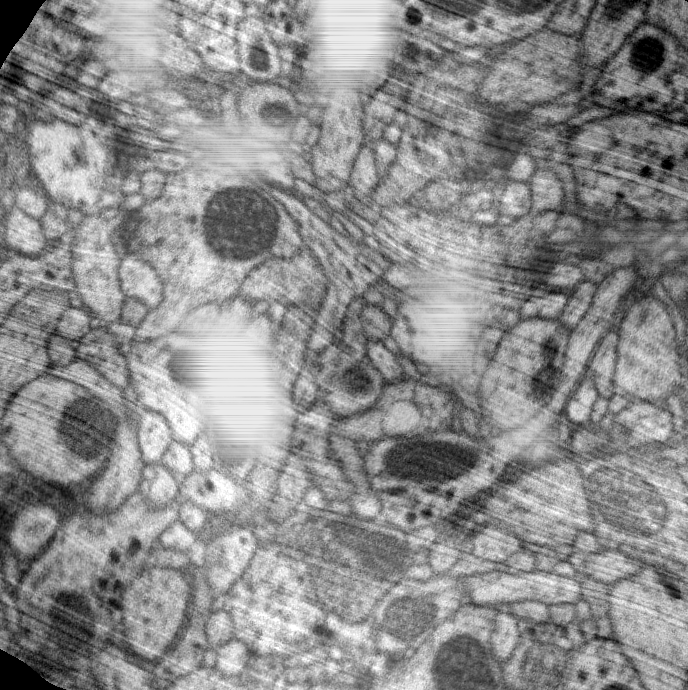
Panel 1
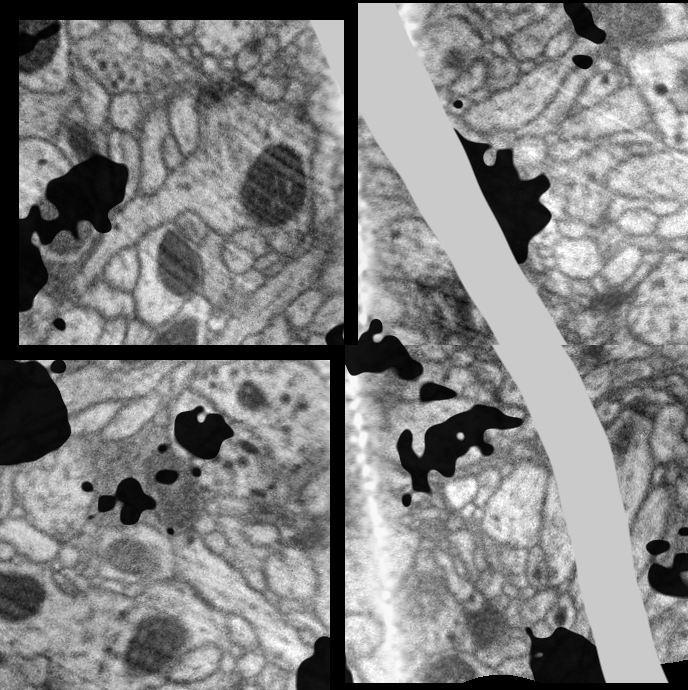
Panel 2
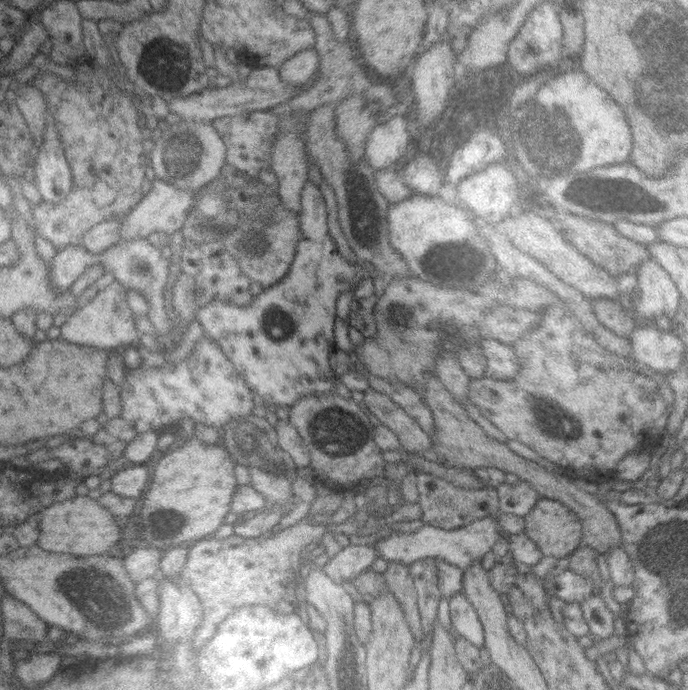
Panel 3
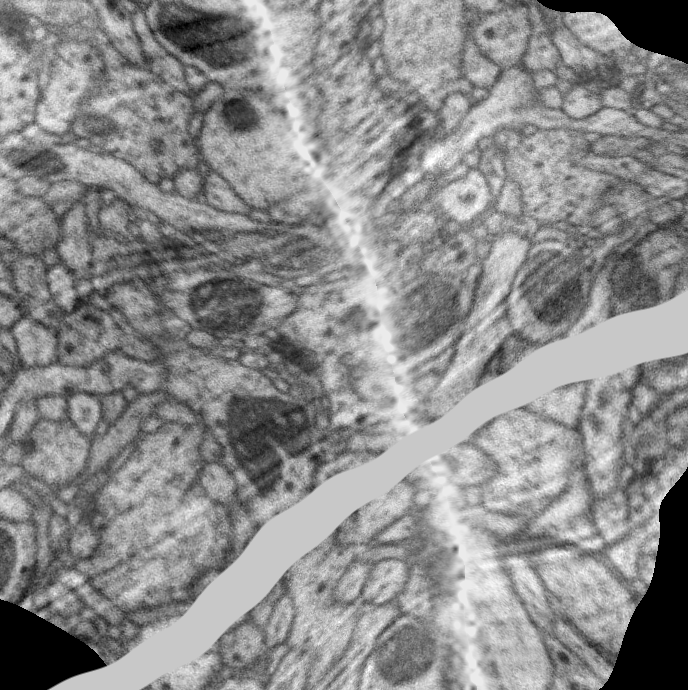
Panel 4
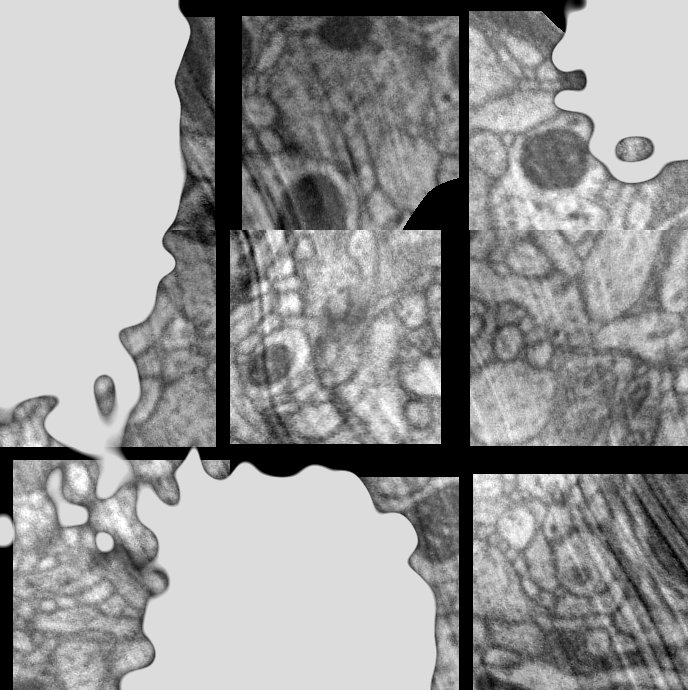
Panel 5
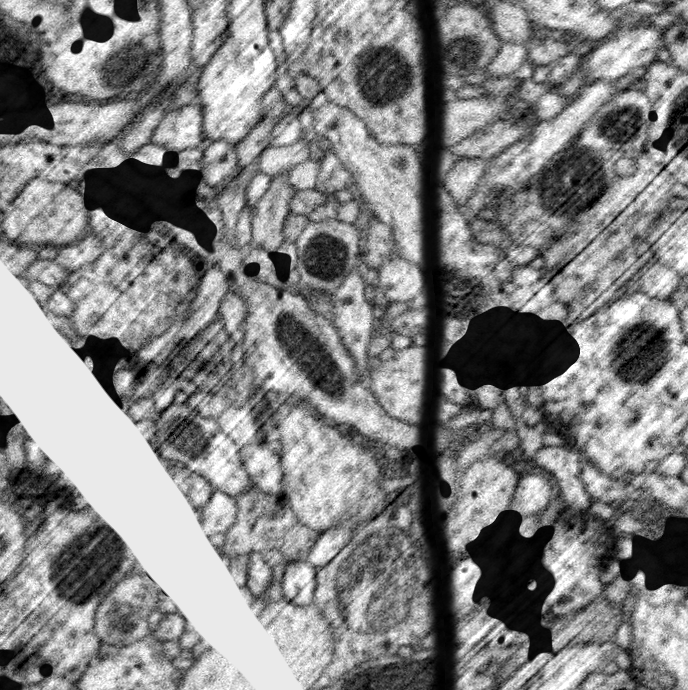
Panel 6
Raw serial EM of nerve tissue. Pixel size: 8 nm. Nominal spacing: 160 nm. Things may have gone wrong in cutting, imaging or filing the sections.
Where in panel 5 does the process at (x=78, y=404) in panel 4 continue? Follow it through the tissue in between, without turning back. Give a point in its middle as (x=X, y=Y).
(x=517, y=526)

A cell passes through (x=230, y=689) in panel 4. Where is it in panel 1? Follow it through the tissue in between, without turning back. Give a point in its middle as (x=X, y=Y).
(x=73, y=327)

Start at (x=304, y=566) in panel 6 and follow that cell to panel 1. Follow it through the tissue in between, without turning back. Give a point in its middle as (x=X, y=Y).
(x=606, y=565)

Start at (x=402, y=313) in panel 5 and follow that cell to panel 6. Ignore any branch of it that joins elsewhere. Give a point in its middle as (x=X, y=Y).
(x=365, y=51)

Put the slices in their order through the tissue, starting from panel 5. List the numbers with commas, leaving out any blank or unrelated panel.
5, 6, 1, 2, 3, 4

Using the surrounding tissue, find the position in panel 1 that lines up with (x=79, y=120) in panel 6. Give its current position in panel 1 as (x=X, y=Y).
(x=105, y=495)

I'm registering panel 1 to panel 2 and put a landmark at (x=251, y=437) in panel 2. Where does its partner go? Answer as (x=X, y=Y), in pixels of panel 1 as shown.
(x=416, y=460)

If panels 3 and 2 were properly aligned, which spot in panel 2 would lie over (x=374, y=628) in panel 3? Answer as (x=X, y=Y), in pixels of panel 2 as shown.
(x=625, y=201)

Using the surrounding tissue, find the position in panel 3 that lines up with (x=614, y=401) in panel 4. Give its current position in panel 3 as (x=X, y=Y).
(x=221, y=90)

